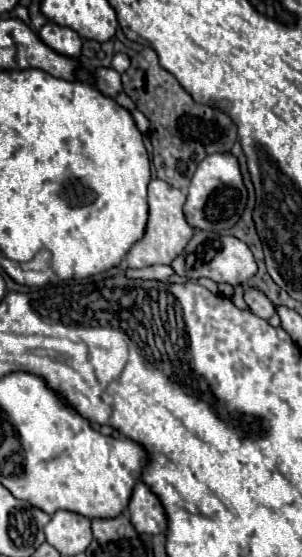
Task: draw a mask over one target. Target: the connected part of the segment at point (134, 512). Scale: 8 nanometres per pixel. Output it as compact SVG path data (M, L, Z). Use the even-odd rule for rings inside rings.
M138 480L130 502L128 502L128 512L132 526L140 534L162 534L166 532L166 516L160 500L150 492L150 488Z

